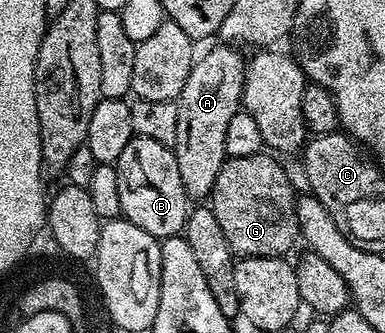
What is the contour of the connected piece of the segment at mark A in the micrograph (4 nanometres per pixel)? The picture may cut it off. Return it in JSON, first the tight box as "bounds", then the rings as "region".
{"bounds":[171,43,247,199],"region":[[[217,43],[210,53],[202,57],[200,54],[199,59],[194,60],[191,75],[187,75],[187,83],[183,83],[179,98],[179,135],[171,148],[177,154],[179,172],[189,199],[208,198],[212,194],[215,175],[219,175],[219,167],[225,162],[227,126],[231,123],[231,115],[242,108],[247,61],[244,56],[241,58],[240,52],[240,48]]]}

